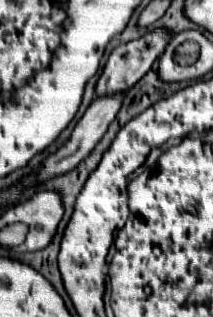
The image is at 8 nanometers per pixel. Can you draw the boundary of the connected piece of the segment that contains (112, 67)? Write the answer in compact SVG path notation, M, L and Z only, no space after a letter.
M151 31L135 41L125 43L123 49L113 49L95 85L95 95L107 97L131 89L151 69L153 61L163 53L165 45L165 37Z

